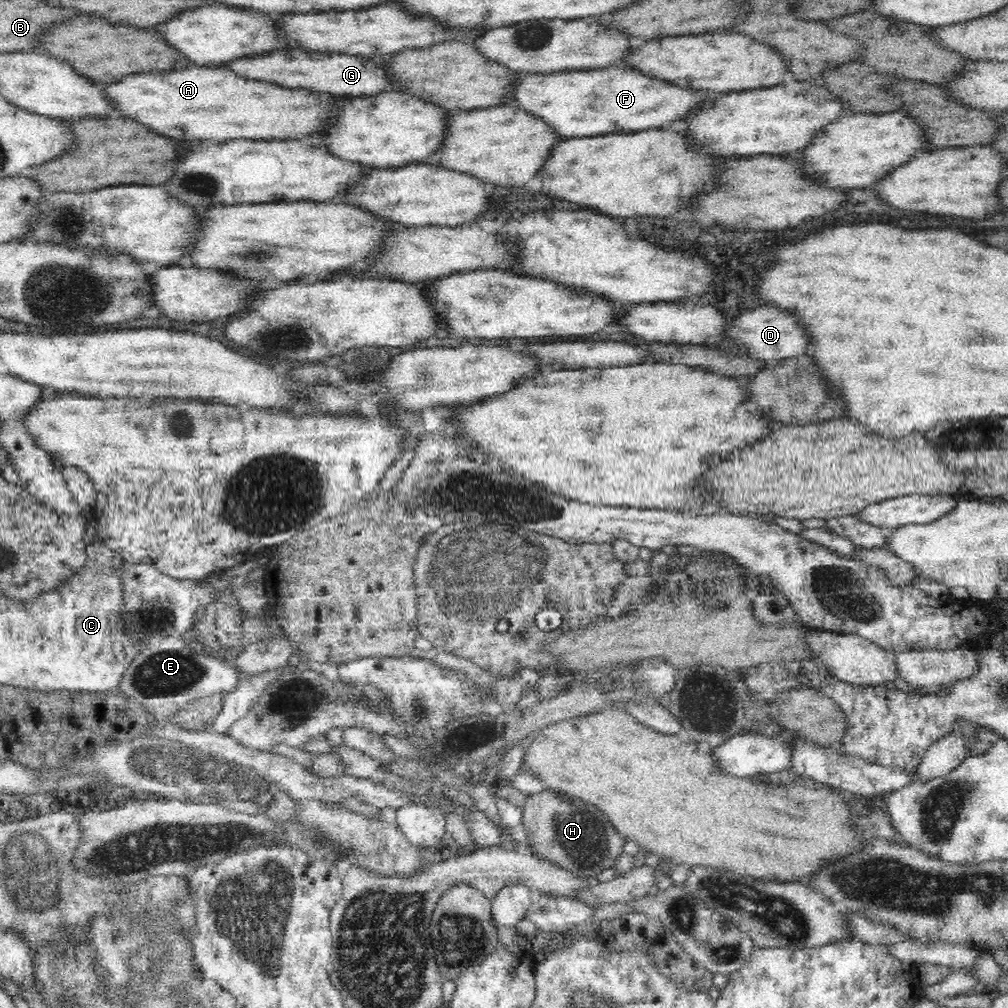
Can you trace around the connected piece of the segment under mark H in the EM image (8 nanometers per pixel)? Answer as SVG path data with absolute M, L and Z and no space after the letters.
M545 789L528 795L523 806L520 835L525 837L534 855L576 873L580 878L596 881L600 872L613 868L624 848L623 835L614 830L606 814L594 805L566 793Z

